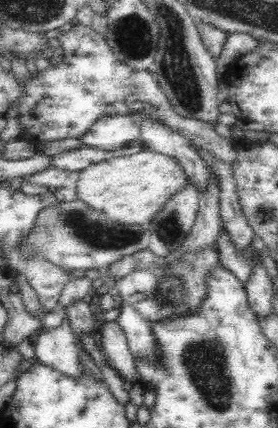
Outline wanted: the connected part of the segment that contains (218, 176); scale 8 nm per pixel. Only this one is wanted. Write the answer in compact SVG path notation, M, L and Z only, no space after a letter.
M197 150L197 155L203 159L203 163L209 165L210 172L213 172L215 180L218 181L222 227L232 241L233 247L242 252L250 247L255 235L240 207L236 182L232 178L232 167L212 152Z

